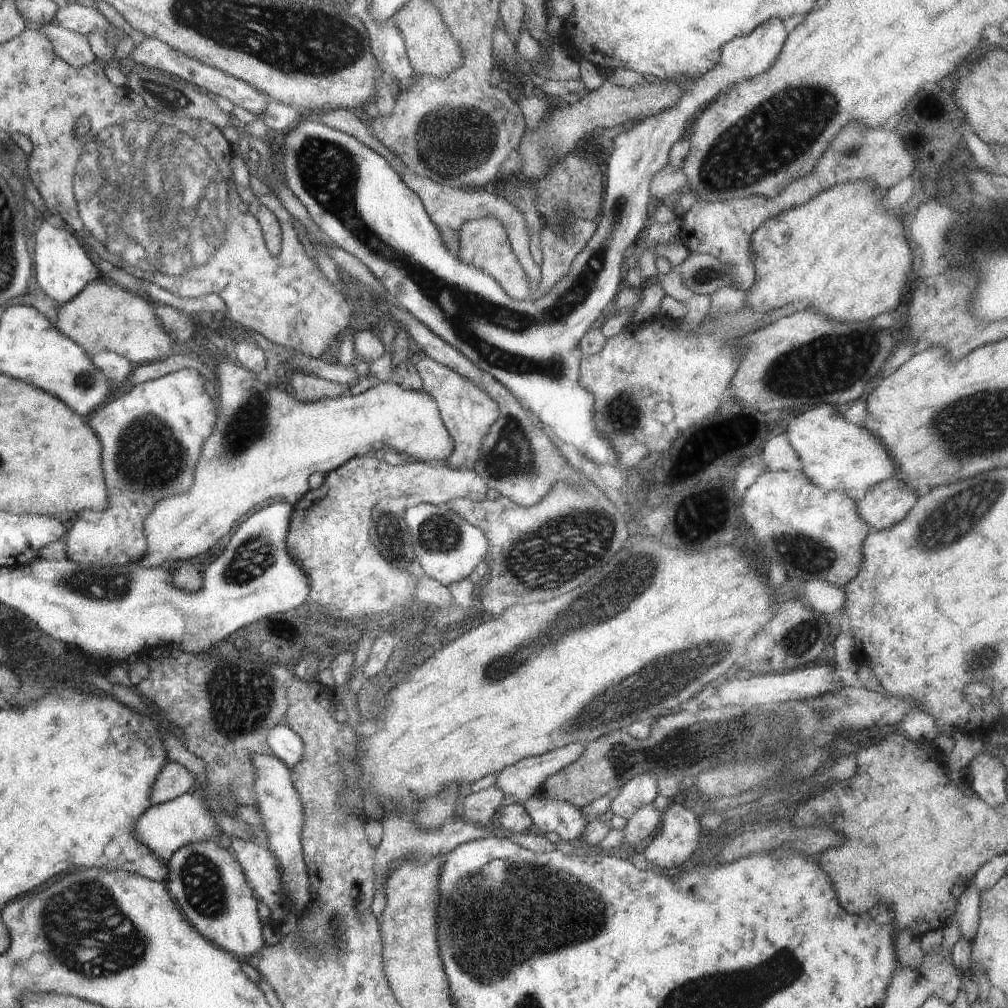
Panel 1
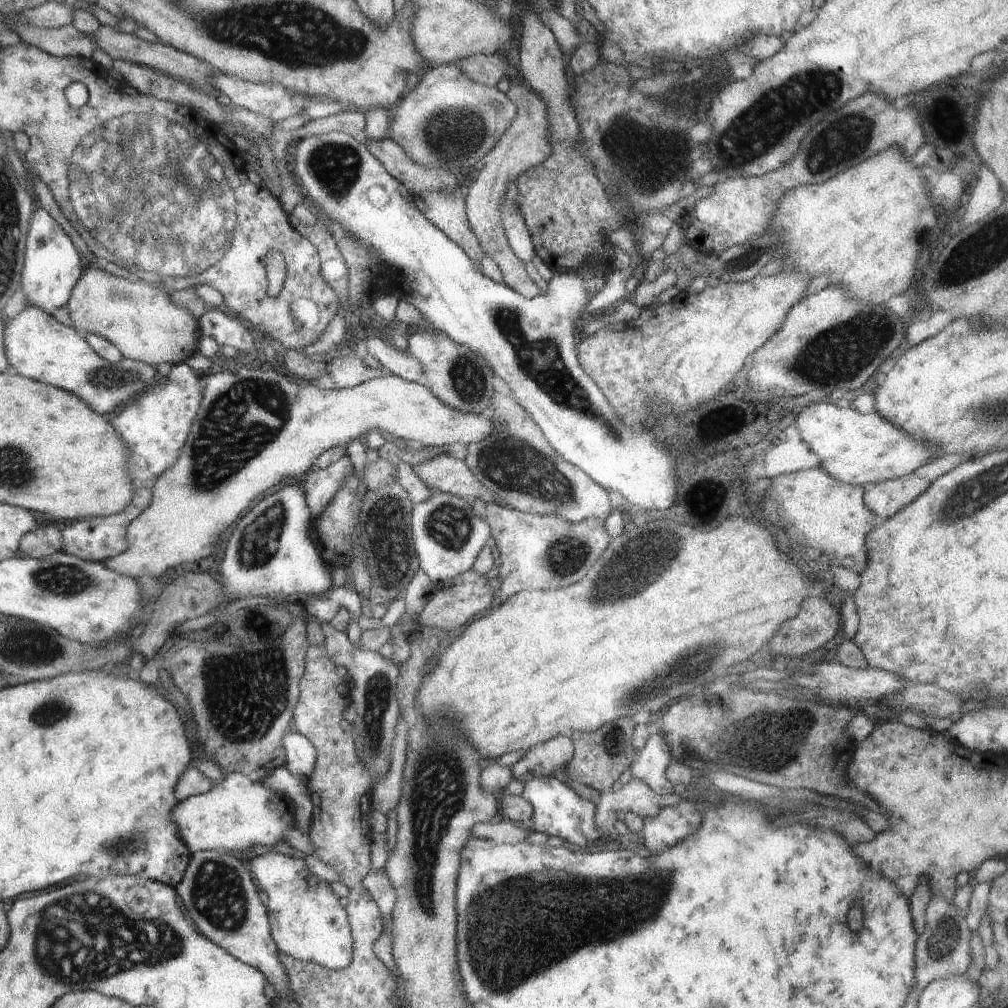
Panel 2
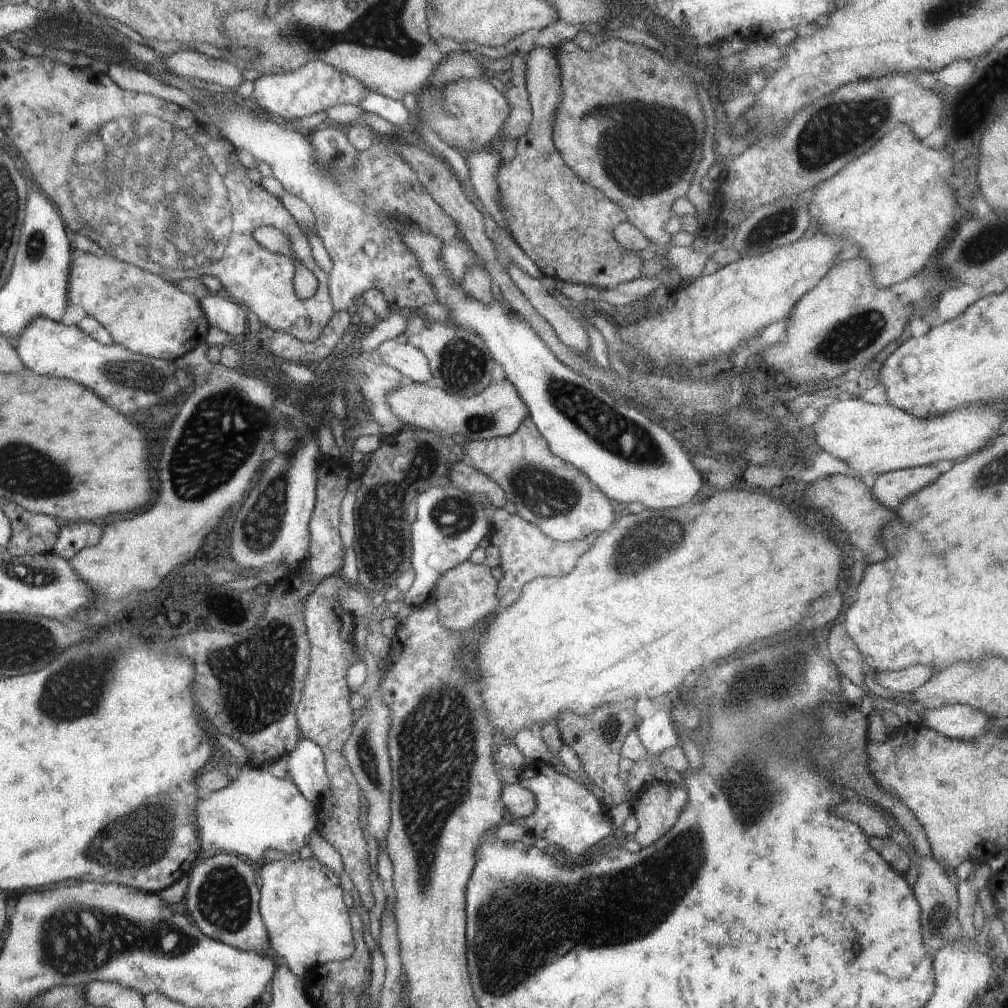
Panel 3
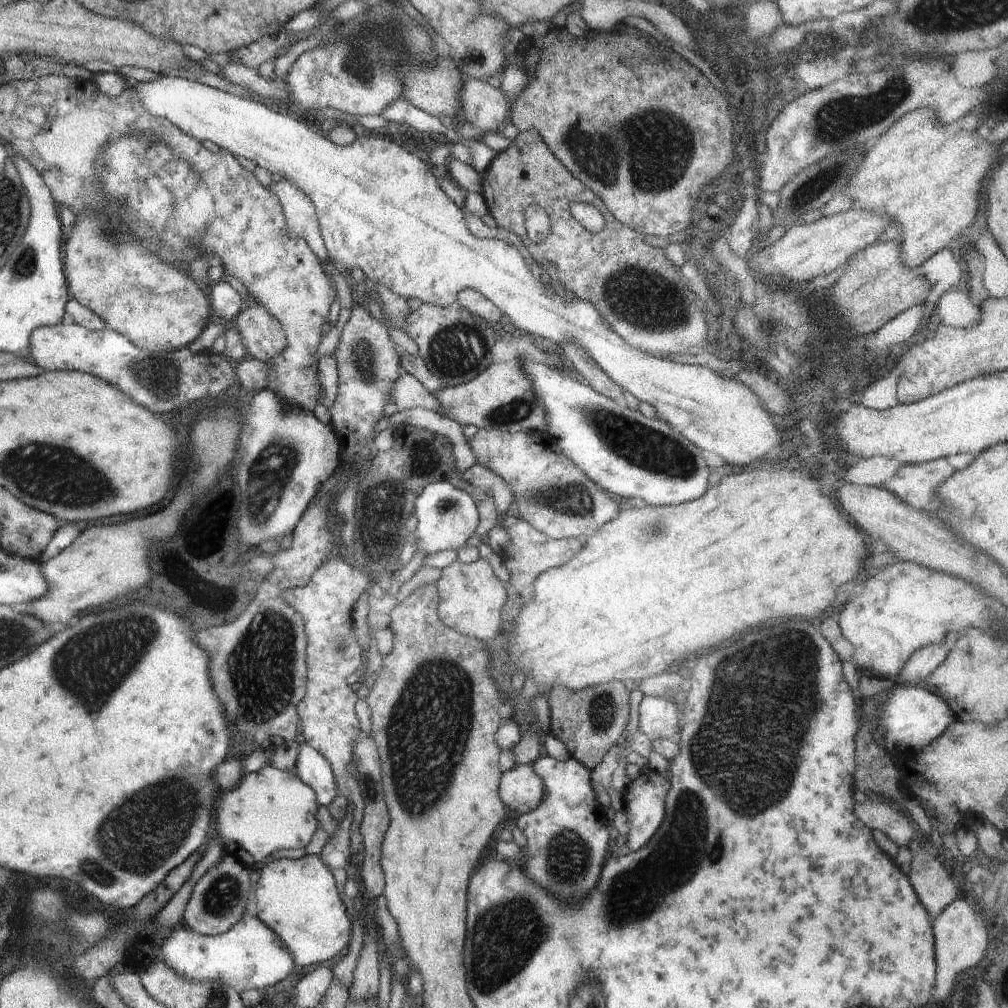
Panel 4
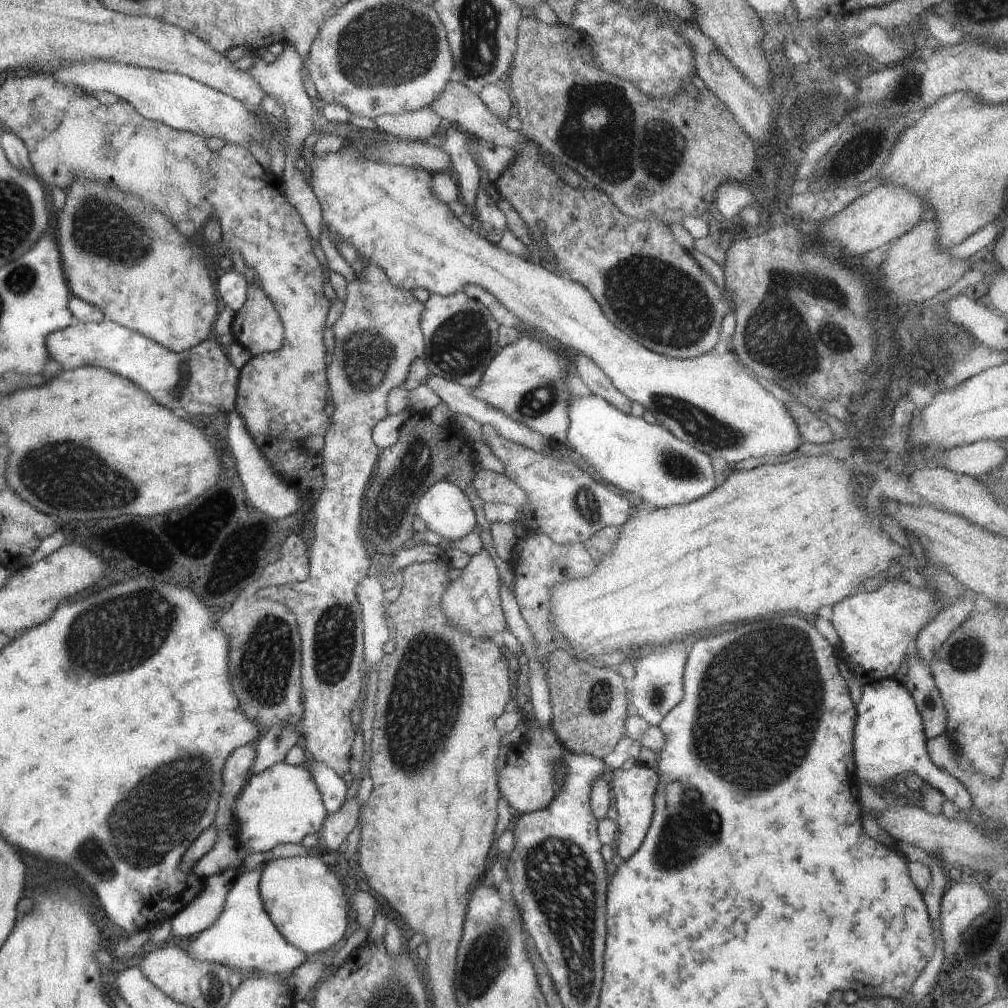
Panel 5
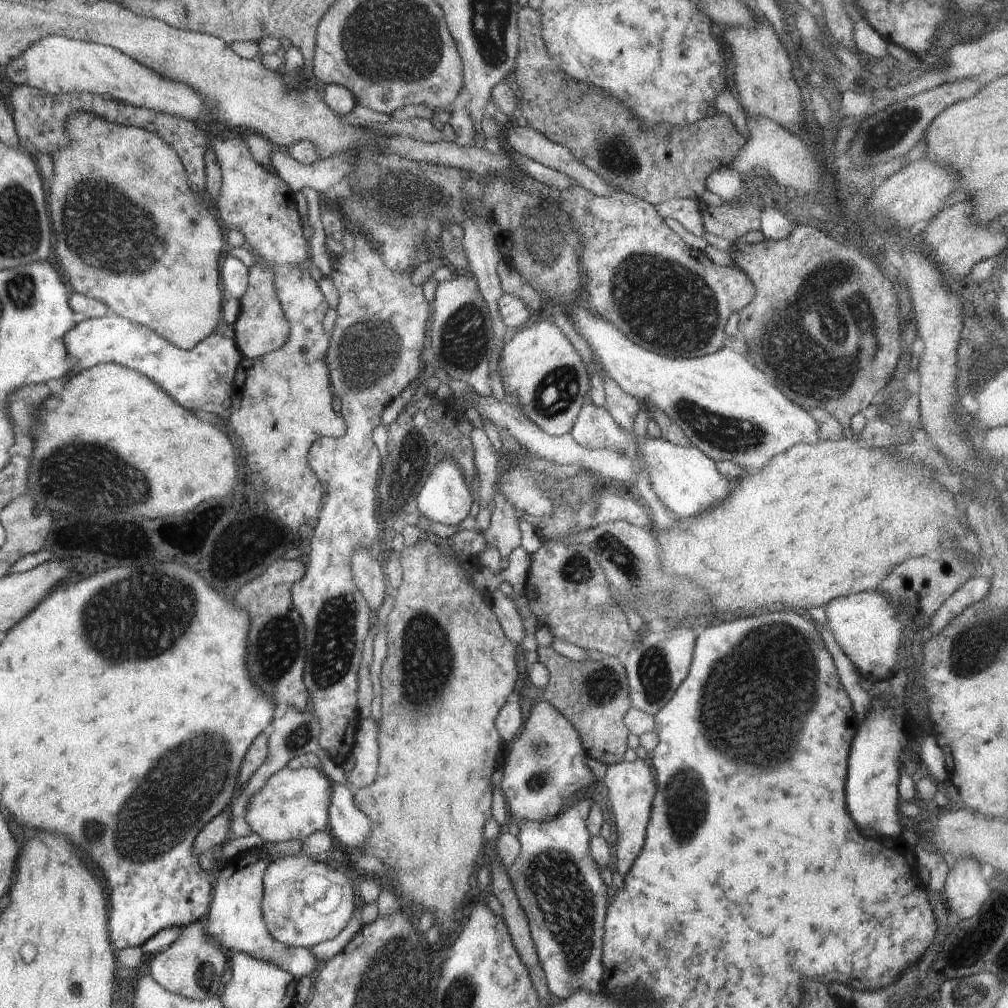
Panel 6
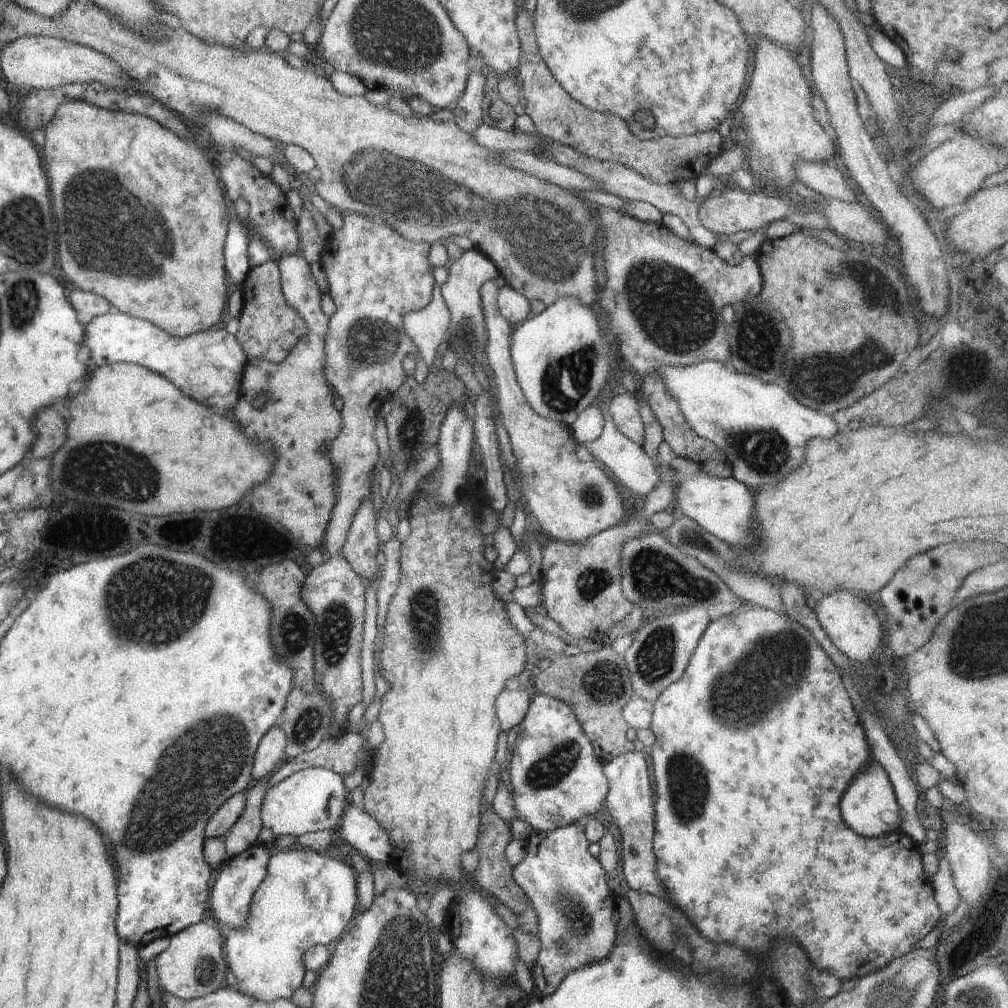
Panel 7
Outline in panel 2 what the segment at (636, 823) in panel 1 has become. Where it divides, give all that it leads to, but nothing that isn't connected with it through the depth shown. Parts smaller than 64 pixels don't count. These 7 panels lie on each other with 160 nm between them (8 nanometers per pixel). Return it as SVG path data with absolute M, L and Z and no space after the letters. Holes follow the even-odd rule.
M632 779L618 792L601 794L600 801L595 804L595 826L601 834L600 837L608 836L615 828L618 812L622 814L634 812L642 820L655 819L663 808L675 807L683 800L688 800L688 798L656 794L643 782Z

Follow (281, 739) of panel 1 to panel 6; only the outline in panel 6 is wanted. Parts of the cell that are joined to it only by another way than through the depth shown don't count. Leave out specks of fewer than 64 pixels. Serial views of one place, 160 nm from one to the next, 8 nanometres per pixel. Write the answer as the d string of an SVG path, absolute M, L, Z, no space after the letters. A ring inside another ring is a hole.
M331 780L330 791L328 831L332 833L336 844L357 851L369 837L370 819L356 808L348 787Z

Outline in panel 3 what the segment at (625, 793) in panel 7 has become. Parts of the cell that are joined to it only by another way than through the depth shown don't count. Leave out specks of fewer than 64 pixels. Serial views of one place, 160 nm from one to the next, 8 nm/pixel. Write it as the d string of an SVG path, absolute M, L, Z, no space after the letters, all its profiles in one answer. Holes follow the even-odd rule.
M651 779L646 784L646 790L633 804L634 814L639 828L631 837L635 839L642 848L652 846L660 840L676 824L680 813L687 805L687 792L684 786L673 786L670 782Z

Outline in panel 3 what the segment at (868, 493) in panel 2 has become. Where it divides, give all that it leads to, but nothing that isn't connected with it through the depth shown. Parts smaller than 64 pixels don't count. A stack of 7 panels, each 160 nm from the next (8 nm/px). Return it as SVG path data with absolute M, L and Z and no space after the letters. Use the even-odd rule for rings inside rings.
M928 465L878 475L871 487L872 496L889 509L896 508L907 496L934 482L940 471L938 467Z

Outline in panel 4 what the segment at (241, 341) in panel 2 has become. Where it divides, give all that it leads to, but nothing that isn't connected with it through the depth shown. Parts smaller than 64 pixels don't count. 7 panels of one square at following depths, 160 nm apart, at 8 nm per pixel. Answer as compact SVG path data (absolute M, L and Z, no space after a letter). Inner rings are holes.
M226 279L217 282L210 292L209 305L212 308L212 316L220 321L236 318L245 304Z

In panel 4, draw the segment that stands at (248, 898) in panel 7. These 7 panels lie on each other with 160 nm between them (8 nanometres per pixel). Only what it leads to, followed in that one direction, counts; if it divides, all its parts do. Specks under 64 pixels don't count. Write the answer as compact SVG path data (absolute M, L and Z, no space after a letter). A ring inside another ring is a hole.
M247 912L240 922L221 935L211 937L180 925L164 930L164 933L159 946L146 932L140 932L140 936L134 938L134 944L126 948L124 956L124 960L132 964L131 969L140 970L159 959L184 980L219 982L242 994L244 990L266 990L268 986L284 981L295 967L286 945L258 917L252 918Z

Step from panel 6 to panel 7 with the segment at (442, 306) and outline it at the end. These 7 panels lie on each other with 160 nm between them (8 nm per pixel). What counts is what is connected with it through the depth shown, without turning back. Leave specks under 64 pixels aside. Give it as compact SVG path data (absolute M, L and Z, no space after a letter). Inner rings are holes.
M472 248L465 251L460 259L452 264L447 283L441 285L443 299L451 314L450 326L444 335L444 341L448 343L447 350L454 352L457 363L468 362L474 368L478 364L482 366L487 358L488 335L480 289L486 281L499 277L500 272L494 261L477 248Z

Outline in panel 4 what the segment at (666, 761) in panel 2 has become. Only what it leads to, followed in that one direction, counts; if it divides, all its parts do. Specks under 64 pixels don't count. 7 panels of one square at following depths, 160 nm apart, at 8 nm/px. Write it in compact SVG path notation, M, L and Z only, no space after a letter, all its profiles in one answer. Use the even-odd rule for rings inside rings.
M642 696L639 703L639 729L645 732L653 741L656 739L669 739L680 731L679 721L682 715L678 707L662 697Z

